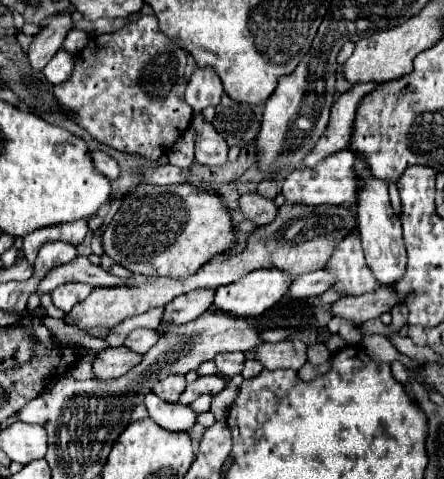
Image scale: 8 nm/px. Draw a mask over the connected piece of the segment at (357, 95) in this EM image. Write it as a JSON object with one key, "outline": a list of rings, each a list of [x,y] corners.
{"outline":[[[357,84],[355,88],[347,90],[337,98],[337,102],[331,108],[327,130],[323,132],[323,138],[317,142],[317,146],[311,148],[311,154],[307,154],[305,166],[315,166],[315,162],[321,162],[327,156],[347,148],[355,120],[355,110],[363,100],[363,96],[369,94],[375,86],[377,84]]]}

